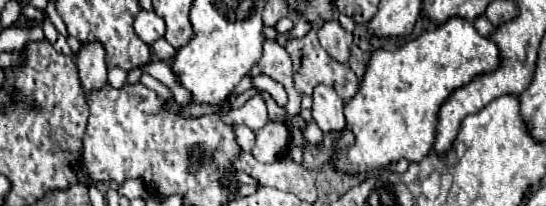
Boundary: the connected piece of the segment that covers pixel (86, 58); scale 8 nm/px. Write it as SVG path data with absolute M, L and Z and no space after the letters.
M98 41L80 47L76 65L80 71L80 81L86 87L86 93L106 85L106 71L108 71L106 51L102 49L102 45L98 45Z

